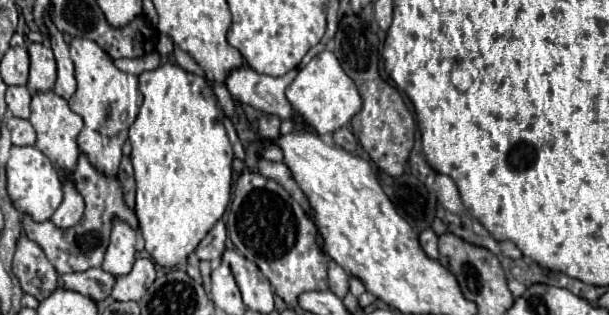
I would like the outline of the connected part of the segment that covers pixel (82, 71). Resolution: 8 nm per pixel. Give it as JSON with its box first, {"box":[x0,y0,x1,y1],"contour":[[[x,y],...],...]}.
{"box":[69,39,143,173],"contour":[[[73,39],[71,59],[75,63],[77,75],[77,93],[69,99],[69,107],[83,117],[85,127],[81,129],[77,143],[83,153],[87,153],[89,161],[103,169],[103,173],[117,173],[121,161],[121,147],[127,141],[129,127],[133,125],[139,105],[143,103],[143,95],[139,91],[139,77],[123,73],[115,67],[115,61],[89,39]]]}

